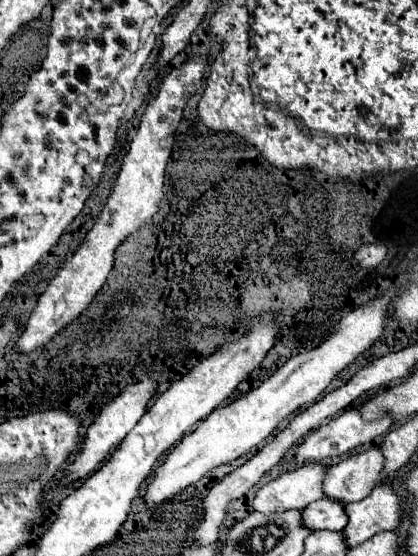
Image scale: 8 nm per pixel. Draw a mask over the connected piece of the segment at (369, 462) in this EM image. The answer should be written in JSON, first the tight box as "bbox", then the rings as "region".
{"bbox":[323,447,383,503],"region":[[[373,447],[353,457],[343,459],[327,469],[323,491],[327,499],[339,503],[353,503],[367,497],[383,471],[383,453]]]}

